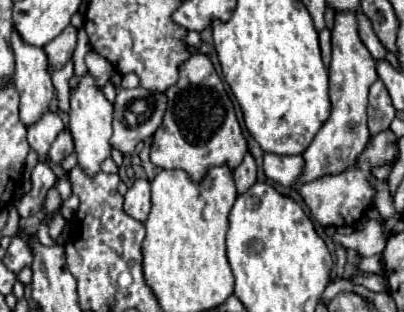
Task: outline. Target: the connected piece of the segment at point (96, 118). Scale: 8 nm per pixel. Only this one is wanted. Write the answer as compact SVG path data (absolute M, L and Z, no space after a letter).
M90 72L80 76L76 88L70 88L70 134L74 138L74 152L78 156L78 166L86 168L90 176L100 170L102 160L110 156L110 136L112 136L112 104L104 96L102 88L96 86L96 80Z

